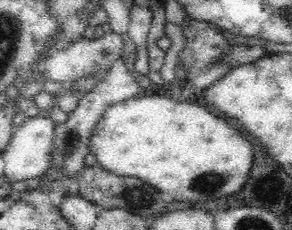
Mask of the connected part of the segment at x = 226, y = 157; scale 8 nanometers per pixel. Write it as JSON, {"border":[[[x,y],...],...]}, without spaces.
{"border":[[[161,95],[133,96],[123,102],[117,102],[104,111],[101,121],[95,126],[88,143],[88,150],[97,159],[103,169],[119,176],[137,178],[151,184],[163,192],[173,192],[175,200],[209,200],[231,196],[241,190],[247,174],[251,170],[253,146],[251,142],[231,128],[225,120],[209,112],[202,102],[195,100],[175,100]]]}

